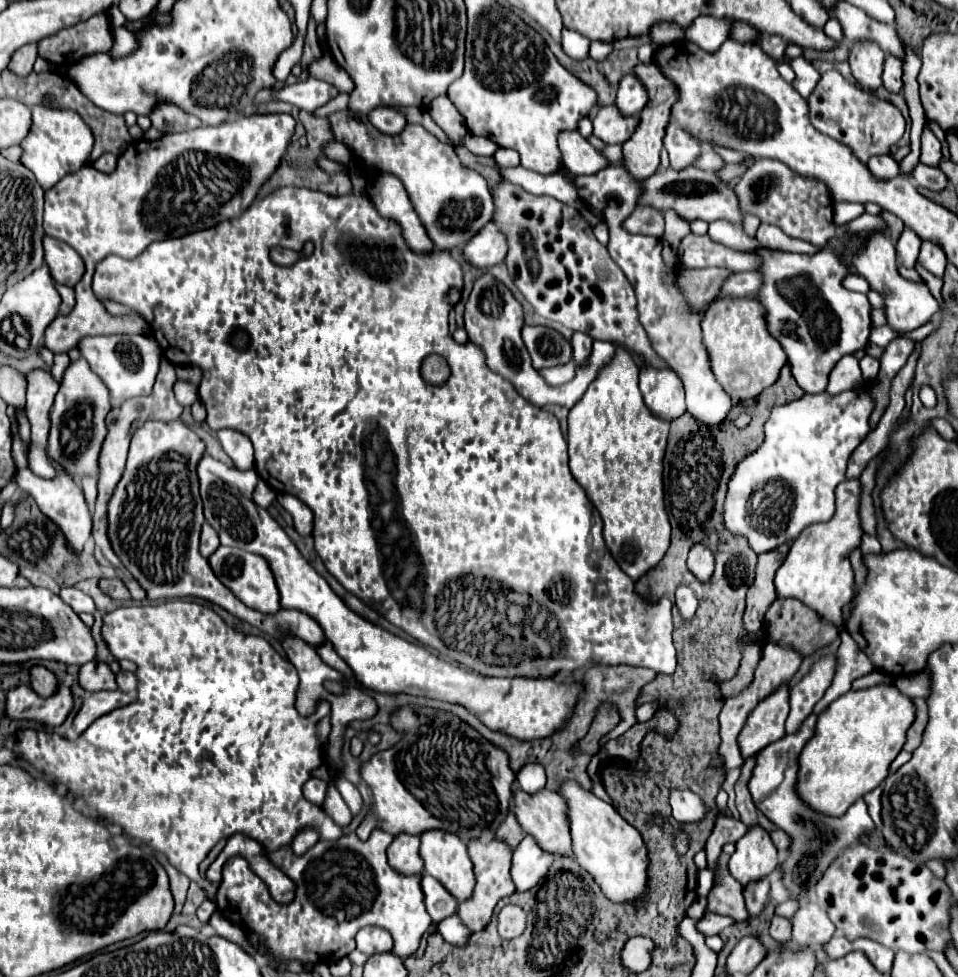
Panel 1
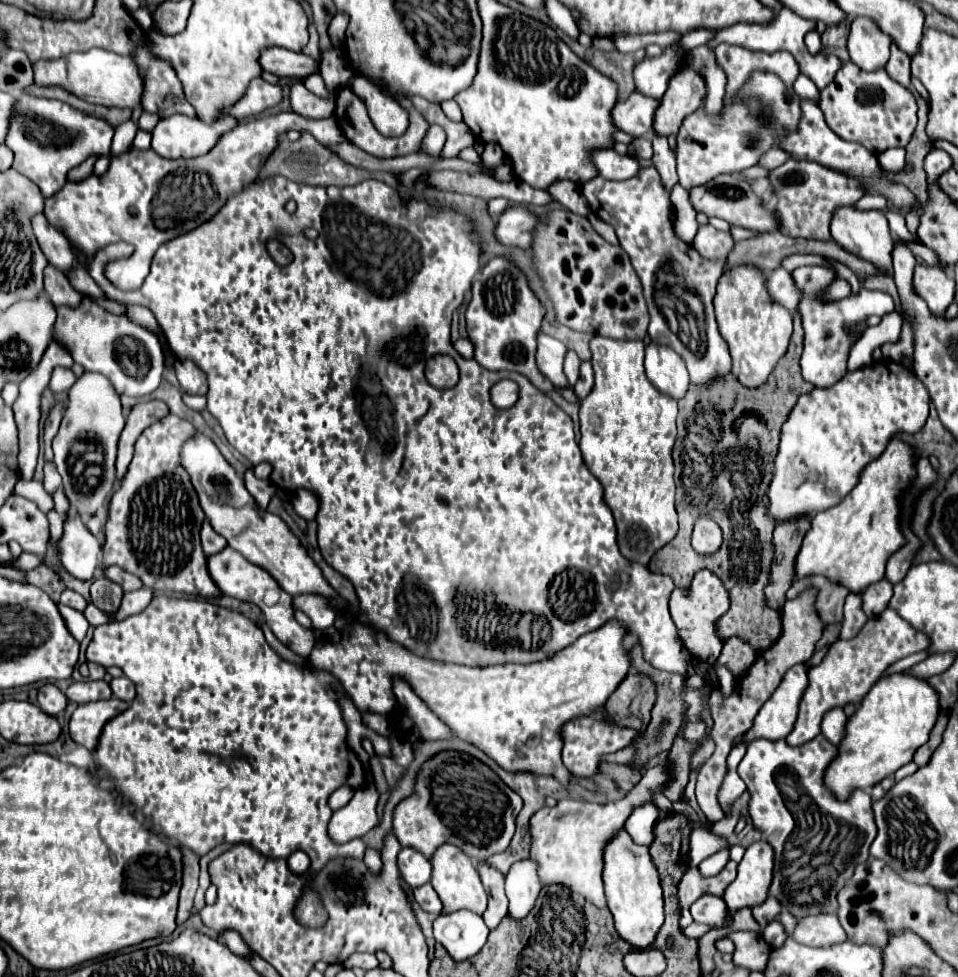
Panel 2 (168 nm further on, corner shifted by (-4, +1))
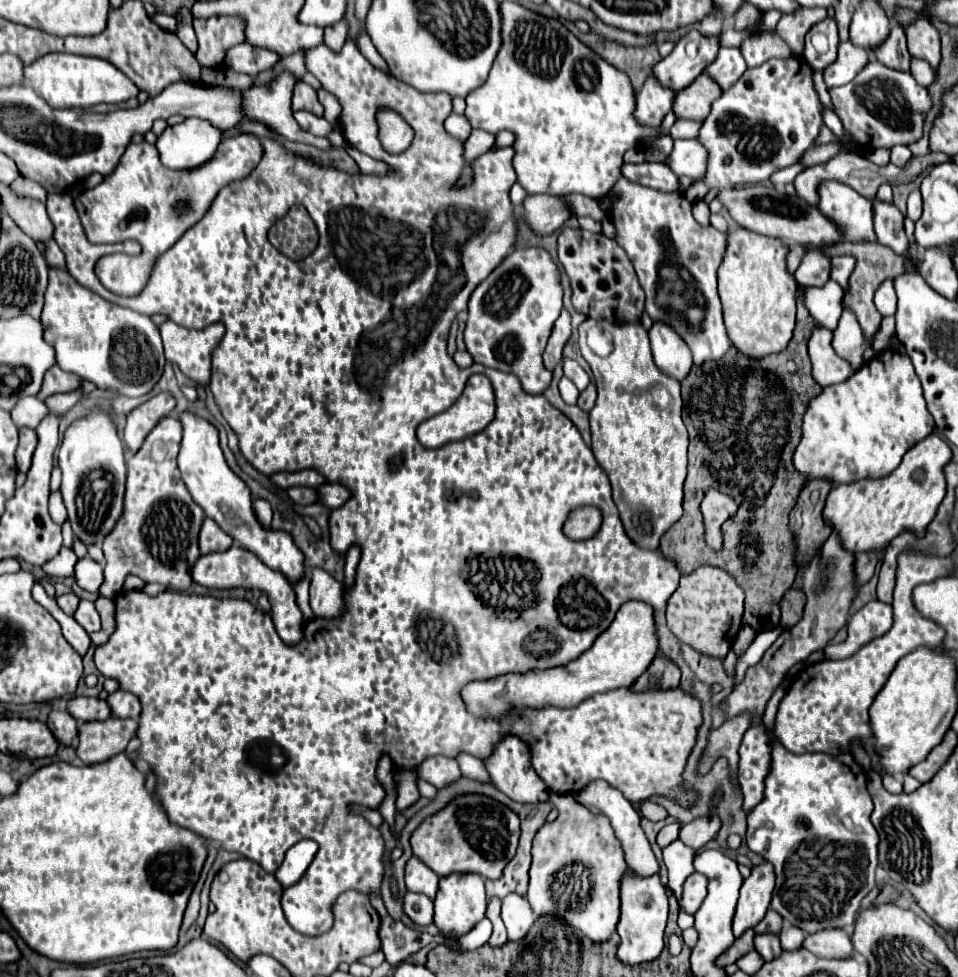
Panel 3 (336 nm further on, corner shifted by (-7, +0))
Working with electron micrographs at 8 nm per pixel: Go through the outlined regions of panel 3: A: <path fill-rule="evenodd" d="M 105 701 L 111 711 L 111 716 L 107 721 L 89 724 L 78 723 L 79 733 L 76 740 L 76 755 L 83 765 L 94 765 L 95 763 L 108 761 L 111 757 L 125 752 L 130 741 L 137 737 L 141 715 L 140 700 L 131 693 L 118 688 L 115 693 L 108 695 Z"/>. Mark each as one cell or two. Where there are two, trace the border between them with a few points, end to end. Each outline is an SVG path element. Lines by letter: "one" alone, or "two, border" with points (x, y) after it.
A: two, border (111, 716), (119, 719), (131, 718), (138, 720)

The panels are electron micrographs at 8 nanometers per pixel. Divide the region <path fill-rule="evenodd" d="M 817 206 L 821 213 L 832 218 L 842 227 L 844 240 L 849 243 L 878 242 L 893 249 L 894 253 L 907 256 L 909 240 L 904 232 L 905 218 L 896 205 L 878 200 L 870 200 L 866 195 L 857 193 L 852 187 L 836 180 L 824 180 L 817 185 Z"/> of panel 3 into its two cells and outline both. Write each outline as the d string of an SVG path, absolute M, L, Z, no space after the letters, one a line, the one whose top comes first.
M836 180L817 185L817 206L821 213L842 227L849 243L877 242L870 198Z
M871 200L874 232L877 242L893 249L894 253L907 256L909 240L904 232L905 218L896 205L878 200Z

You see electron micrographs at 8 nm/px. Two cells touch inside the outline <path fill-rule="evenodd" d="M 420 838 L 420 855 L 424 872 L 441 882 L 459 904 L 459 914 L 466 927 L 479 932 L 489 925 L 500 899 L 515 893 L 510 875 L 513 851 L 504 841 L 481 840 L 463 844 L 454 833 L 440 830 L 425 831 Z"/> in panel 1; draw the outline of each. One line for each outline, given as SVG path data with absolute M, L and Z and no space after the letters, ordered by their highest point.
M440 830L425 831L419 838L424 872L440 881L442 888L447 889L459 905L469 900L473 896L476 878L466 844L463 844L454 833Z
M496 839L491 842L469 841L466 846L474 865L476 884L473 896L459 905L459 914L466 927L479 932L489 925L498 901L515 893L515 886L510 875L513 851L504 841Z

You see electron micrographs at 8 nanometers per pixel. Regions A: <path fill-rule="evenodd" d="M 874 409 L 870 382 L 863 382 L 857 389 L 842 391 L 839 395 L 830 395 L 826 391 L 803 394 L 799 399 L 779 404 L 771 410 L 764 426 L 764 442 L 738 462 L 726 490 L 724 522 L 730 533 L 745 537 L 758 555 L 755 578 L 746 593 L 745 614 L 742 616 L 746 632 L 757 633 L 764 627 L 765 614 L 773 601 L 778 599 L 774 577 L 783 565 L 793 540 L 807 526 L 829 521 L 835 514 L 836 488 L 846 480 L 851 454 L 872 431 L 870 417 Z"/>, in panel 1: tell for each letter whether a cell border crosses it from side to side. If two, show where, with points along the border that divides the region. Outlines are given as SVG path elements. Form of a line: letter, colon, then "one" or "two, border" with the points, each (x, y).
A: two, border (790, 543), (785, 542), (758, 555)

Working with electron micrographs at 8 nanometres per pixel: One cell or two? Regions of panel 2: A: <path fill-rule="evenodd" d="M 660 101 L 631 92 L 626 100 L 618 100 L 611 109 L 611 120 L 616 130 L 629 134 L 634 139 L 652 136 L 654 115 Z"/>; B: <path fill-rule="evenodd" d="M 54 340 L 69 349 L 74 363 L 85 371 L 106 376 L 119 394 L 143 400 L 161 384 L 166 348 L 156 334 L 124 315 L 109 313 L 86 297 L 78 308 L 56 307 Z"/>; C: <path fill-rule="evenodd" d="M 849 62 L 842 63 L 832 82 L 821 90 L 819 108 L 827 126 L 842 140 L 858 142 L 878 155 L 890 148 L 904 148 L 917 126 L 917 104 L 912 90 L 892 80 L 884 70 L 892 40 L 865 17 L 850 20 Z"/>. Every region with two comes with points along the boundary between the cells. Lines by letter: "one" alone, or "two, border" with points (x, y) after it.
A: one
B: one
C: two, border (851, 61), (864, 71), (883, 69)

